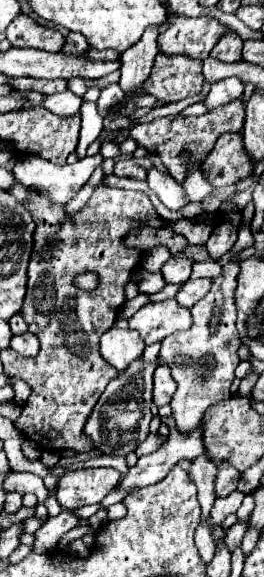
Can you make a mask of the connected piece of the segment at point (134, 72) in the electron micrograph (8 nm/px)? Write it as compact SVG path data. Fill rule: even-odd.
M148 27L140 41L132 45L128 51L124 51L122 59L122 77L120 77L120 87L126 93L126 99L136 99L144 95L142 83L150 77L152 71L152 61L156 57L156 39L160 31L158 27Z

